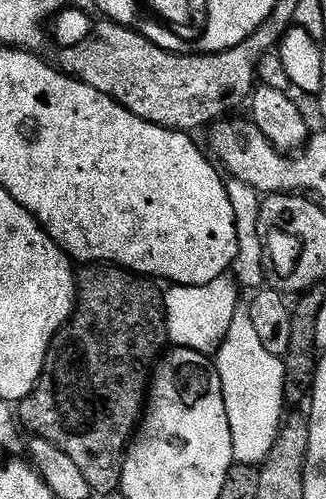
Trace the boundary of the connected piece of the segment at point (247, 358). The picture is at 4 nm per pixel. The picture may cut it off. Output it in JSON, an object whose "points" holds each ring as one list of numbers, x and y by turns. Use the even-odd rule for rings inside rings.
{"points":[[241,308,237,310,230,332,214,355,214,365,222,384,226,420,230,420,232,457,239,465,259,467,274,448,286,418,283,357,266,352,266,344,262,344,250,312]]}

